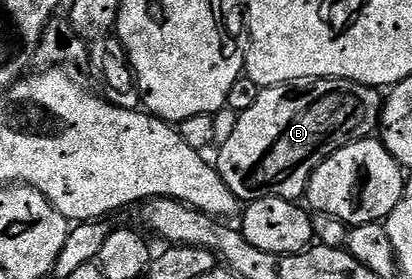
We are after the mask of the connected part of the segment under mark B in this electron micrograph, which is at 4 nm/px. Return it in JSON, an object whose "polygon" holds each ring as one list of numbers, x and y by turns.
{"polygon":[[311,79,265,86,256,103,238,114,235,131,217,150,217,171,239,202,265,197,301,202,311,175,324,159,379,128,383,104,377,88,355,81]]}

